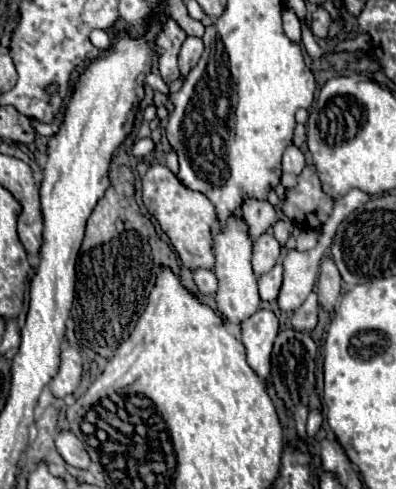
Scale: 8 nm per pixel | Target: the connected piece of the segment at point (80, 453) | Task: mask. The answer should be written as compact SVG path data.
M62 431L56 435L56 449L68 465L72 465L76 469L90 467L90 457L84 449L84 443L72 431Z

